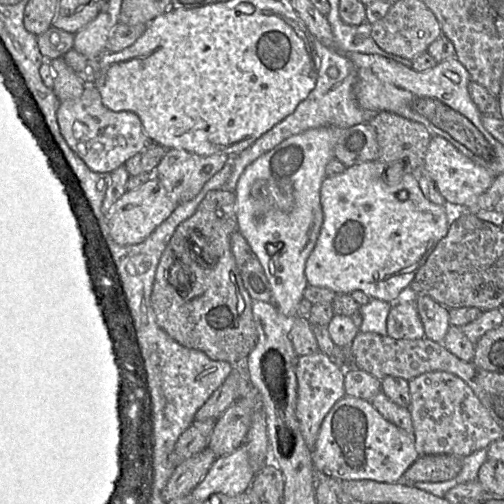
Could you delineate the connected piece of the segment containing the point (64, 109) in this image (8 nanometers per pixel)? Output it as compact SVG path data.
M86 84L83 94L77 99L62 101L57 111L61 134L69 147L94 172L111 173L126 161L149 147L153 142L144 132L142 122L137 114L130 111L114 112L102 102L101 95L94 84Z

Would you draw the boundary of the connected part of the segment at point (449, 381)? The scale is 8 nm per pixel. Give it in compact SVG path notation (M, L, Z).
M432 371L408 381L410 392L410 412L413 424L415 447L420 456L456 455L466 457L477 450L487 449L494 441L503 438L503 429L490 416L472 389L459 377L445 372Z

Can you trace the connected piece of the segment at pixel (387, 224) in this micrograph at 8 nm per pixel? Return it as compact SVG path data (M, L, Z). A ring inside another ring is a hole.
M380 160L367 161L348 167L341 174L325 177L323 180L320 190L323 224L315 247L308 257L305 267L305 276L309 285L328 288L336 294L351 294L354 291L363 291L371 298L384 300L393 304L403 296L407 296L410 284L414 280L418 269L426 262L438 242L447 235L451 217L453 217L453 204L437 205L428 200L419 186L417 173L404 173L395 184L384 182L382 174L385 166L387 166L387 163Z

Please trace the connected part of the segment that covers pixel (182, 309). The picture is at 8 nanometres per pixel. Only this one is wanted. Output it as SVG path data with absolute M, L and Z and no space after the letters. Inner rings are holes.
M208 192L196 212L176 228L163 252L156 270L151 303L158 325L178 344L201 351L213 361L243 366L258 342L258 333L252 311L253 299L244 286L231 249L231 236L236 230L235 192ZM191 243L197 245L195 260L206 264L197 266L186 257L185 250ZM191 264L198 277L203 279L200 284L190 272Z

